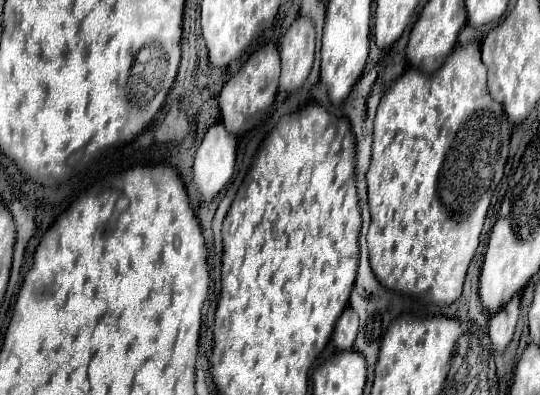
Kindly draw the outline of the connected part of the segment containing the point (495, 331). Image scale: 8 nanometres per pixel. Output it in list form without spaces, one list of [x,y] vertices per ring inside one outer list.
[[[513,295],[511,301],[491,317],[489,337],[497,351],[503,351],[509,345],[509,341],[515,333],[517,317],[519,317],[519,295]]]

